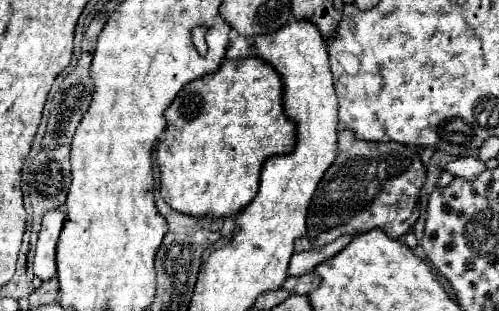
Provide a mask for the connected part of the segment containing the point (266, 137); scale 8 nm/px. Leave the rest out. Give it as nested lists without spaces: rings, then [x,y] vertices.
[[[226,59],[216,73],[186,83],[166,109],[166,137],[158,143],[156,159],[164,201],[194,217],[228,217],[244,209],[258,193],[260,167],[268,157],[292,153],[296,147],[296,123],[286,119],[282,105],[283,84],[279,74],[264,59]]]

